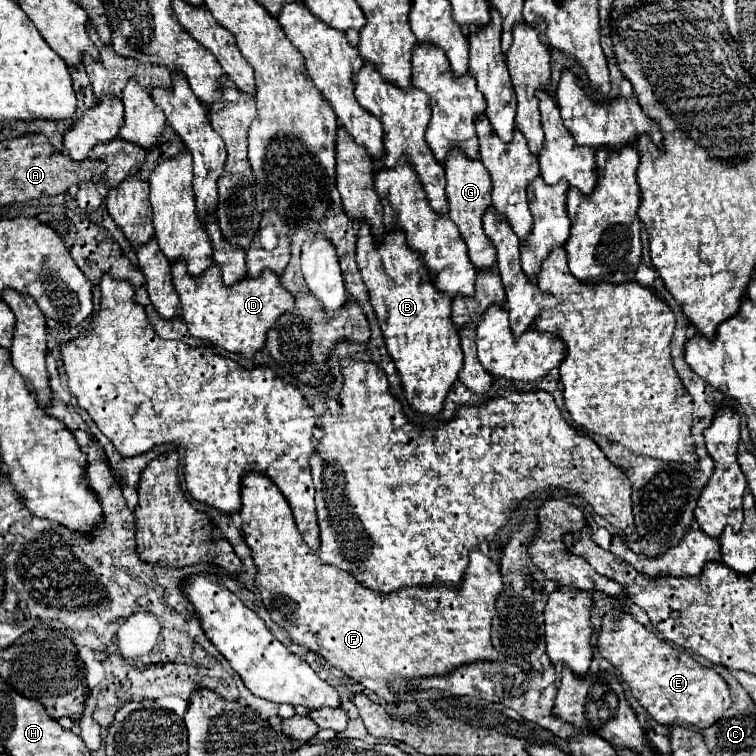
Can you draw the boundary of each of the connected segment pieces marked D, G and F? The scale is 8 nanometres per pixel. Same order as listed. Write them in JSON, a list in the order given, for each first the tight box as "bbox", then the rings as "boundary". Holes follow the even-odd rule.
[{"bbox":[173,263,293,359],"boundary":[[[213,263],[203,277],[191,277],[183,265],[173,265],[173,287],[181,301],[181,319],[185,321],[191,337],[213,343],[215,347],[253,359],[263,349],[267,331],[275,321],[293,307],[293,297],[283,289],[279,277],[265,269],[257,279],[241,279],[237,285],[227,287],[219,277],[219,267]]]},{"bbox":[445,153,495,271],"boundary":[[[451,153],[451,157],[447,157],[445,173],[447,173],[445,193],[447,193],[449,207],[451,207],[449,217],[457,225],[457,229],[467,245],[467,253],[469,253],[469,259],[475,265],[475,269],[489,271],[495,267],[495,251],[491,249],[491,241],[487,241],[483,227],[481,227],[481,217],[491,205],[491,179],[487,177],[487,169],[483,169],[483,163],[479,159],[467,161],[467,157],[463,157],[463,153]]]},{"bbox":[239,473,503,705],"boundary":[[[247,473],[241,485],[243,507],[239,511],[243,519],[243,537],[253,553],[257,565],[257,587],[261,591],[263,603],[271,619],[287,629],[293,643],[299,643],[321,657],[325,657],[333,667],[341,669],[363,687],[377,693],[385,703],[399,705],[399,693],[393,691],[393,679],[401,679],[409,685],[415,679],[425,677],[445,677],[455,669],[461,669],[475,661],[501,661],[503,655],[491,645],[491,619],[497,613],[495,601],[503,591],[503,581],[499,567],[485,557],[479,549],[471,551],[471,563],[463,575],[463,589],[401,589],[399,593],[379,595],[371,589],[361,587],[355,577],[343,573],[341,569],[331,569],[321,563],[317,553],[305,545],[301,533],[295,527],[289,503],[283,499],[281,491],[261,473]],[[283,603],[291,603],[289,613],[283,619]]]}]

